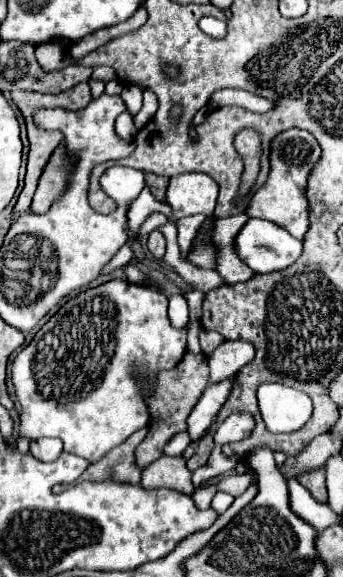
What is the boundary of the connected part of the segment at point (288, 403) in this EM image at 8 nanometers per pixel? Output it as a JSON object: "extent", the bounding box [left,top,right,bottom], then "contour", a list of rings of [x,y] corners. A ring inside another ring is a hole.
{"extent":[257,382,311,433],"contour":[[[279,382],[261,384],[257,398],[261,416],[271,433],[295,432],[305,426],[311,416],[311,398]]]}

